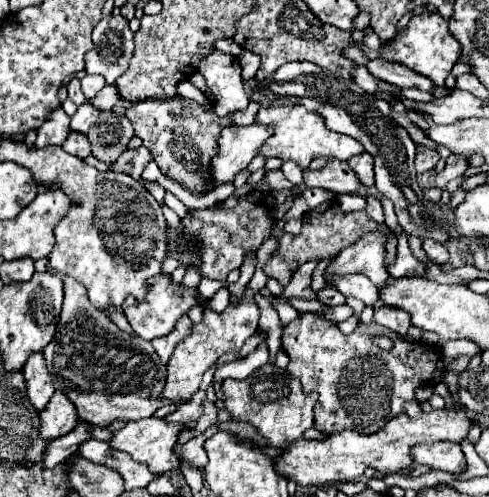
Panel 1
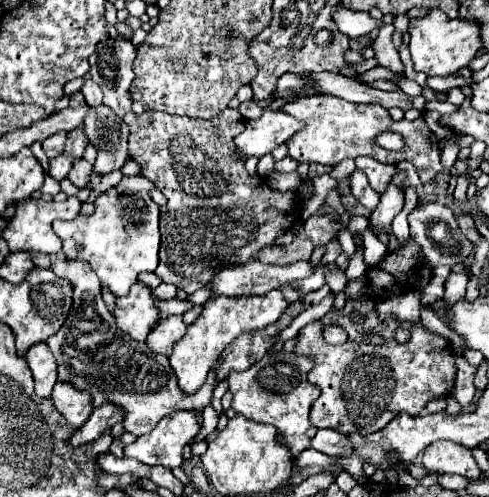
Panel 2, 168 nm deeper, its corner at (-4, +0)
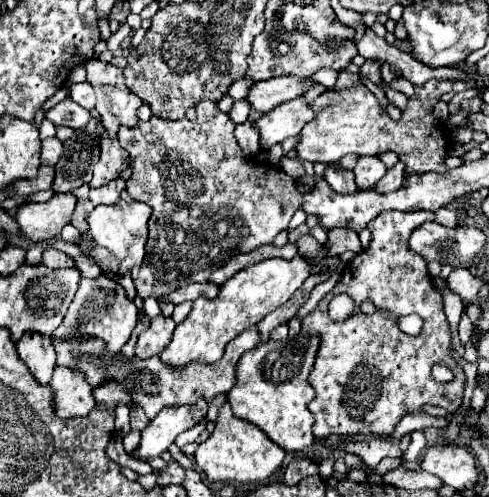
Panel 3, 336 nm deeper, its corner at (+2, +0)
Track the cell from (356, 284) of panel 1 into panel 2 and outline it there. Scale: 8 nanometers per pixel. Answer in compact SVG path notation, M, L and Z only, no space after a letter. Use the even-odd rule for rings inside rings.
M246 262L242 266L232 266L232 268L220 268L214 278L206 284L206 288L210 288L212 294L220 294L220 296L250 296L250 294L266 294L272 288L280 288L282 294L288 298L288 302L296 302L298 298L306 296L308 292L314 292L318 288L322 288L324 282L324 274L328 270L332 270L334 264L326 264L326 266L312 266L310 262L294 262L288 266L268 266L262 262Z

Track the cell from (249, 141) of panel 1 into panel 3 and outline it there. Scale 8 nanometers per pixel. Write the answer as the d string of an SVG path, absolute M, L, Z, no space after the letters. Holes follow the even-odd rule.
M304 98L282 102L280 106L254 120L254 126L260 132L260 146L268 150L274 144L284 142L286 138L298 136L304 124L308 124L312 118L314 114L304 102Z

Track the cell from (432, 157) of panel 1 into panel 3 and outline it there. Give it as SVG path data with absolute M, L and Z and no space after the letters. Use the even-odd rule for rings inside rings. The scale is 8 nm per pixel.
M424 84L416 88L416 94L410 98L408 108L402 112L402 120L390 120L376 108L376 96L372 94L354 94L352 90L328 90L320 94L310 108L316 112L316 118L304 126L300 140L294 146L300 160L310 164L326 162L332 164L346 154L382 154L396 152L400 162L406 166L406 176L424 174L424 172L444 172L444 154L448 138L442 130L436 130L436 118L432 116L434 104L442 98L442 84Z

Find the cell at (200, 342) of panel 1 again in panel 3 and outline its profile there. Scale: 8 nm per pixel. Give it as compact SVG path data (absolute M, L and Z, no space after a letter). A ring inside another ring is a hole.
M296 256L292 260L270 258L246 266L244 270L240 270L228 282L222 284L222 290L216 300L198 298L194 302L188 318L176 326L172 342L162 352L164 356L160 354L162 362L172 368L184 368L190 362L212 364L220 360L226 344L232 338L236 338L242 330L258 324L268 312L286 304L308 276L310 276L310 262L306 262L302 256ZM296 268L300 268L300 274L296 272Z

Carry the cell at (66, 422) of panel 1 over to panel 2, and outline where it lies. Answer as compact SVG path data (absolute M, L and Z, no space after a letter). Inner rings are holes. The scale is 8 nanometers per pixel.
M56 382L52 400L54 400L56 410L74 428L80 428L94 410L94 406L90 406L90 394L82 394L82 390L74 390L70 382Z

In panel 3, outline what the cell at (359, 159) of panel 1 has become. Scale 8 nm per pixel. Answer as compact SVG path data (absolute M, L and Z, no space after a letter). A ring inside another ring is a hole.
M360 156L354 168L356 184L360 190L370 190L386 172L386 166L378 156Z

